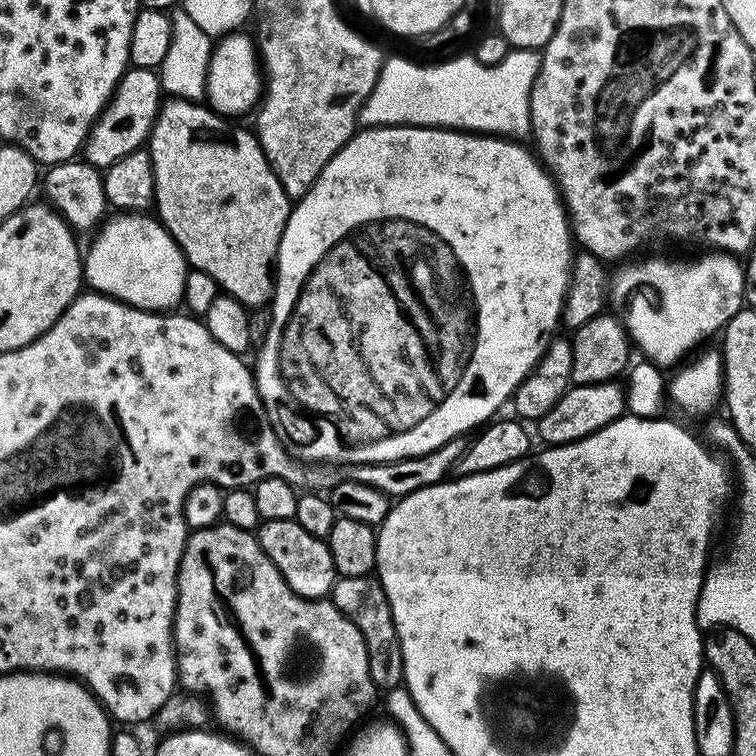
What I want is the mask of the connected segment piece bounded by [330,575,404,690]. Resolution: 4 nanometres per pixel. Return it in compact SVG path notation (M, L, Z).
M371 575L339 577L332 586L330 599L345 618L358 626L358 634L362 634L368 647L370 678L376 683L377 689L389 690L400 686L404 678L402 650L398 642L398 630L394 626L394 614L379 579Z

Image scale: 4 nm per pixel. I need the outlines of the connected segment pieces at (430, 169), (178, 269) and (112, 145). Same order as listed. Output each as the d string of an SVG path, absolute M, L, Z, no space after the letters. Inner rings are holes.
M361 127L346 146L330 158L312 189L295 201L280 249L276 251L270 302L272 317L260 349L259 344L255 349L254 375L273 430L297 460L317 466L347 466L389 464L391 460L430 454L430 450L438 450L438 446L463 437L463 432L487 425L499 413L496 411L513 399L523 380L535 371L557 335L556 327L559 329L562 324L574 237L555 180L543 163L520 144L523 143L512 138L447 128ZM424 228L439 229L459 251L460 276L468 276L468 280L428 280L428 252L424 252L428 244L424 244ZM379 236L380 245L372 244ZM348 252L350 256L354 254L356 260L362 258L370 274L382 275L388 282L390 296L402 296L404 322L416 336L434 336L454 322L474 332L472 340L478 342L475 360L472 360L472 367L467 368L459 388L435 415L426 421L424 418L418 420L418 428L415 427L416 418L426 410L424 404L418 404L420 412L414 402L410 408L404 406L404 412L396 412L394 394L386 392L374 378L368 356L350 348L338 348L328 330L312 316L304 288L299 287L304 274L316 272L318 262L342 260L340 264L344 266ZM288 312L294 312L294 316L288 316L286 322L294 322L294 326L286 332L282 322ZM284 412L304 428L319 428L318 434L314 438L308 432L295 432L284 421Z
M138 212L116 214L113 220L105 219L92 238L92 245L86 248L86 255L82 260L82 276L87 287L88 284L92 287L89 289L93 293L121 300L123 304L128 304L131 308L141 308L143 312L157 314L167 313L175 309L172 307L176 303L180 304L183 301L190 265L184 258L183 250L176 245L174 237L165 230L155 215Z
M129 67L108 100L104 112L88 131L88 139L84 141L82 149L83 159L92 167L103 170L114 166L118 158L126 158L126 154L141 151L152 132L156 116L160 113L161 103L159 75L150 68Z

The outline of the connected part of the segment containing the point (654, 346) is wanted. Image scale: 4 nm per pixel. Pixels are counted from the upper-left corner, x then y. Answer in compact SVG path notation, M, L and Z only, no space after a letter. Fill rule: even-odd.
M719 250L709 251L707 254L700 254L697 260L659 260L658 257L652 256L649 260L644 260L641 264L632 264L636 262L624 262L619 265L617 272L613 271L610 276L610 287L608 289L608 298L610 301L611 311L614 313L617 320L624 325L628 331L629 341L633 345L636 344L644 351L643 359L656 365L661 370L668 370L671 364L679 365L685 358L691 357L693 353L701 347L699 346L703 340L708 340L712 335L719 333L726 324L730 322L741 309L745 307L746 301L744 299L744 270L739 260L735 255L725 254Z

